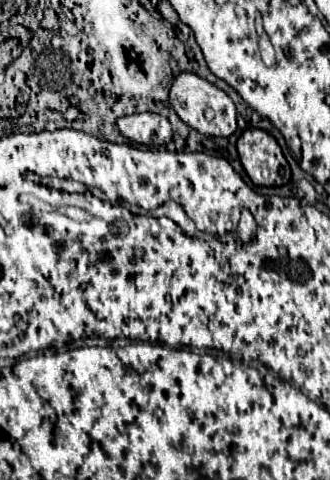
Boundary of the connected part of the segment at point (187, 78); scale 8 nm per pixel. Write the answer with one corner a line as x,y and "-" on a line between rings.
181,73
181,75
177,75
177,79
173,81
171,91
169,91
169,103
171,103
171,107
175,109
175,113
179,115
179,119
183,123
187,123
189,127
197,129
203,135
229,137
237,129
237,121
235,121
237,109
235,109
235,103
227,97
227,93
217,89
207,79
197,77
195,73

